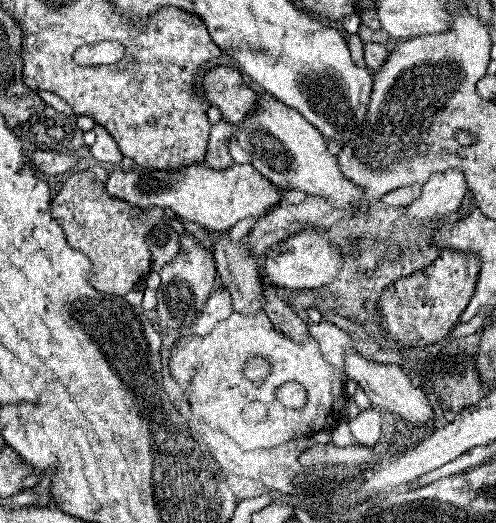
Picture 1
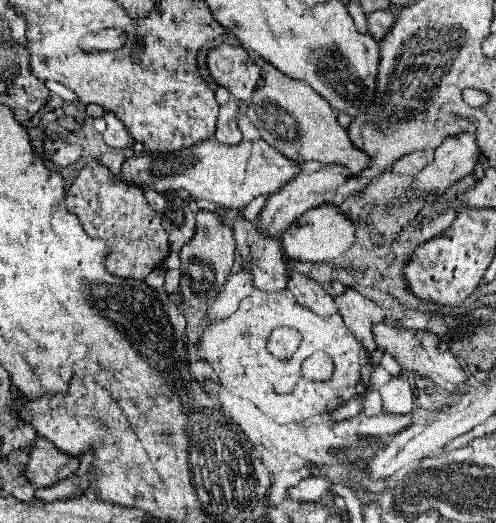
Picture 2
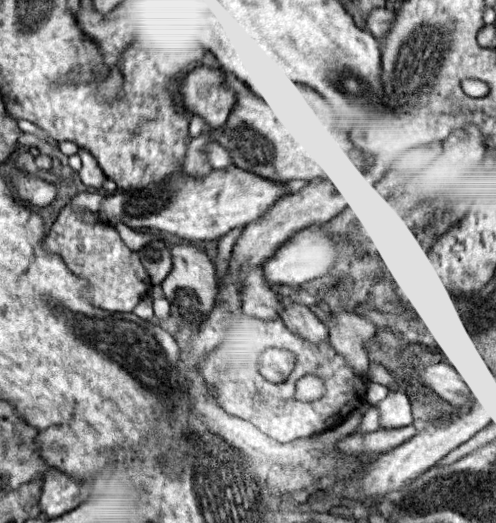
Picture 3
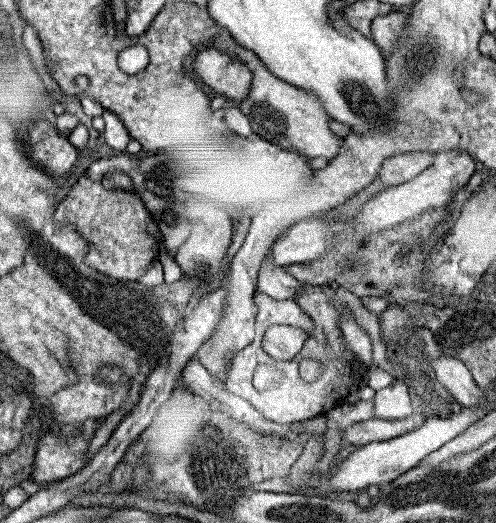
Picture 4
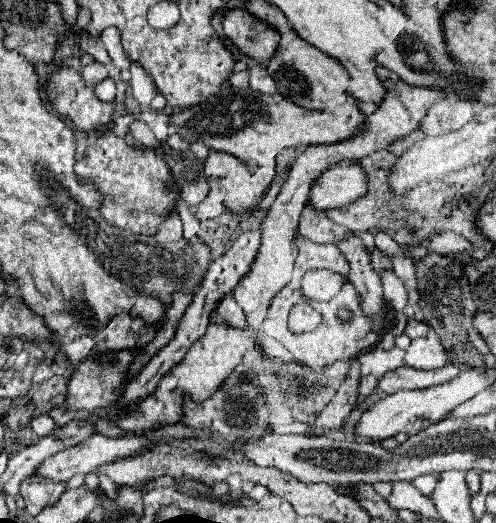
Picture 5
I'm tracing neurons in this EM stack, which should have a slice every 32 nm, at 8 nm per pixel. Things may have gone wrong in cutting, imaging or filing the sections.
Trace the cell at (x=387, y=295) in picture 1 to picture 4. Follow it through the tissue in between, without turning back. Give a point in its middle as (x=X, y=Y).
(x=460, y=263)

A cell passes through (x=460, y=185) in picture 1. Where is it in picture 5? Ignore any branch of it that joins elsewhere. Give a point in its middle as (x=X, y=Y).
(x=431, y=159)

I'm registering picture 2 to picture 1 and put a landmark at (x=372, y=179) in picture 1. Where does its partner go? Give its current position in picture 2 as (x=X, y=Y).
(x=385, y=146)

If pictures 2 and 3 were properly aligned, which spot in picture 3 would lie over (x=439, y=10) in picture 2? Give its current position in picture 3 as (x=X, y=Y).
(x=433, y=4)

